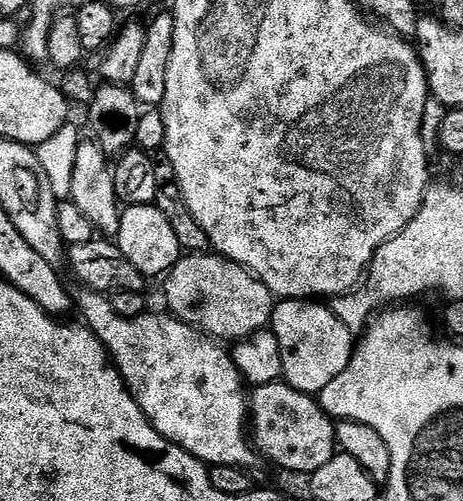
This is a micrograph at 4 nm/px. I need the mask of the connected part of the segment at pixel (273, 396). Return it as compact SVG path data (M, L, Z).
M278 381L252 388L247 399L247 427L254 452L285 471L308 477L338 454L337 423L321 410L314 396L304 395L290 383Z

